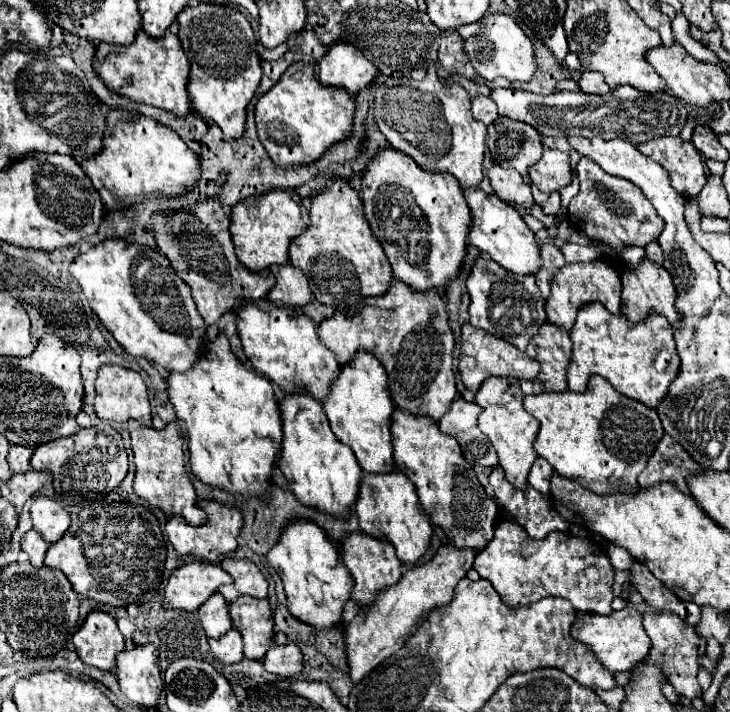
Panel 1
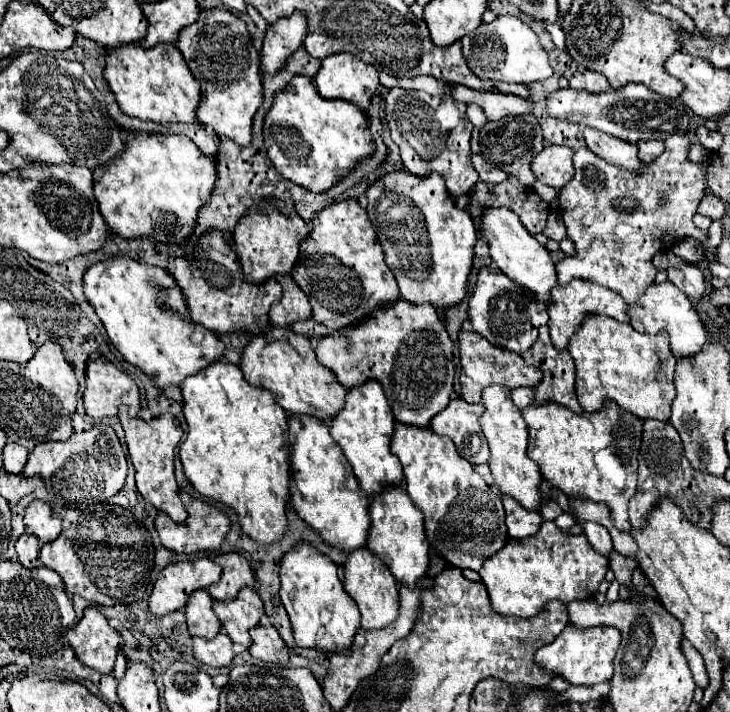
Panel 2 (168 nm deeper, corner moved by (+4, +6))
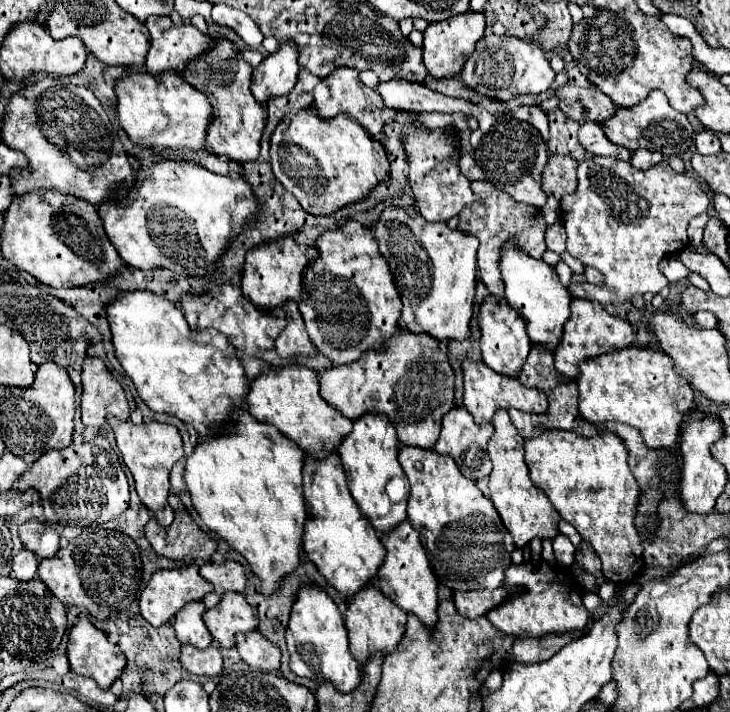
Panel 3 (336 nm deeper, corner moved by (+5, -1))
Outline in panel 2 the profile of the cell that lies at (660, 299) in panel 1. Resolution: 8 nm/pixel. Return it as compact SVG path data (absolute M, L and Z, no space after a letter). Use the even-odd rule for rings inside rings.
M664 281L660 285L652 283L646 289L646 293L640 297L640 301L630 307L630 317L632 317L630 325L640 333L666 331L670 335L672 353L674 353L676 359L694 357L708 343L708 331L706 331L702 319L698 317L698 313L692 311L690 299L676 285L672 285L670 281Z

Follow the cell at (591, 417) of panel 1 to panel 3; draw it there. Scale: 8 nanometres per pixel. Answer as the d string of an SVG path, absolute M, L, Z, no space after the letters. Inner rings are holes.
M543 430L539 436L525 438L525 462L531 480L541 488L553 508L577 528L603 562L603 576L615 584L635 582L643 570L641 540L635 530L635 510L639 486L627 464L627 448L613 432L591 438L569 430Z

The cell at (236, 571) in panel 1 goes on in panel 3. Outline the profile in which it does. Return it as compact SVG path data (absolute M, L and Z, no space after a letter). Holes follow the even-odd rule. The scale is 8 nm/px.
M225 560L223 564L207 562L207 564L201 566L201 574L203 574L205 580L209 580L215 586L215 590L203 598L207 608L217 606L225 592L229 592L229 590L243 592L245 586L247 586L245 568L239 562L233 562L233 560Z

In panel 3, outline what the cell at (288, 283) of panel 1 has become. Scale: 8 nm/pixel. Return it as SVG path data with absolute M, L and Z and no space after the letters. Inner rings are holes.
M295 300L283 302L283 310L287 314L287 326L275 340L277 354L281 358L287 358L287 356L299 354L299 352L305 352L311 356L315 352L315 346L305 330L305 322L301 318L301 312L297 310L297 302Z

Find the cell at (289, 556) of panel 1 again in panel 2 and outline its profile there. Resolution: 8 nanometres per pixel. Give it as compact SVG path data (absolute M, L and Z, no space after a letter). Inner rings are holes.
M300 543L298 547L294 547L294 551L284 555L282 567L280 567L280 579L282 579L280 599L284 603L284 609L288 611L296 645L308 647L308 649L318 649L322 653L350 655L354 635L360 629L360 611L358 611L356 603L352 601L352 597L344 591L342 581L338 579L338 567L328 557L324 557L320 551L316 551L312 545Z

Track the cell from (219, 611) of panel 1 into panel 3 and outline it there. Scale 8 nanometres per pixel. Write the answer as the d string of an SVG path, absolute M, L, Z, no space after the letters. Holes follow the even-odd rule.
M187 602L177 614L175 614L175 632L181 644L193 644L197 648L207 648L213 642L213 636L209 634L205 622L203 622L203 612L205 612L203 602Z

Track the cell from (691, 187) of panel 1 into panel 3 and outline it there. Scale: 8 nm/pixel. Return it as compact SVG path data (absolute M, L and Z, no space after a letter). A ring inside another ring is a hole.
M635 150L631 156L631 164L637 170L647 170L663 160L661 152L649 152L649 150Z

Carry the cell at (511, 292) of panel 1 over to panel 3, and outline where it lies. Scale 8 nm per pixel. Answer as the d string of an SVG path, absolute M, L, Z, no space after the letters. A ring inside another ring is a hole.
M489 294L479 308L477 322L479 322L479 330L481 330L479 344L481 344L483 362L501 374L519 374L521 366L527 360L529 350L531 350L531 340L527 336L523 318L519 314L515 314L515 310L507 304L505 298L501 298L497 302L497 298L493 294Z

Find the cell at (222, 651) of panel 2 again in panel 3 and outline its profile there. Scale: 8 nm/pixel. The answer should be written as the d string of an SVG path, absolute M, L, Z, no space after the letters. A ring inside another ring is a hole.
M191 644L181 648L181 664L197 676L211 676L215 678L221 668L223 668L223 656L221 656L221 648L211 644L205 650L199 650Z

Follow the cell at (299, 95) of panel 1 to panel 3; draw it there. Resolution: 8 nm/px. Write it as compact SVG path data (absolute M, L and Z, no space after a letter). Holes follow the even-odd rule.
M313 106L301 108L295 114L285 116L277 124L271 136L269 156L275 178L283 184L287 192L291 192L299 200L299 204L309 214L333 214L337 208L365 198L371 188L389 178L389 162L381 142L377 142L367 130L363 130L359 122L351 120L347 114L323 120L317 116L317 110Z

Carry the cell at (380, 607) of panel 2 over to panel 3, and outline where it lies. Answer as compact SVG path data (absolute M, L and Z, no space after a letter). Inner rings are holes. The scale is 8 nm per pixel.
M375 584L363 586L355 596L351 596L345 612L345 626L349 632L349 648L359 664L365 664L367 656L375 652L393 652L395 646L399 644L403 632L405 632L405 622L407 622L407 612L403 612L397 604L387 600L383 592Z

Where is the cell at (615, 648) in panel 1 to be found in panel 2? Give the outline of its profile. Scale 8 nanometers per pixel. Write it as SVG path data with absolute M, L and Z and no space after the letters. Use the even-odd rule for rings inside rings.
M566 627L552 643L540 647L534 653L534 661L542 671L552 673L554 677L562 677L570 685L592 687L596 683L610 681L612 661L618 645L620 645L620 631L614 627L590 627L590 629Z

